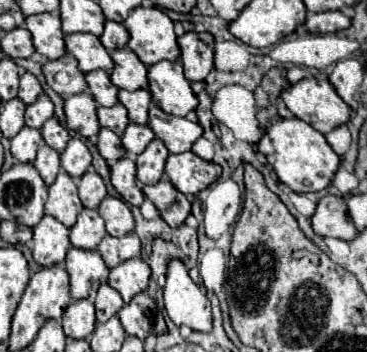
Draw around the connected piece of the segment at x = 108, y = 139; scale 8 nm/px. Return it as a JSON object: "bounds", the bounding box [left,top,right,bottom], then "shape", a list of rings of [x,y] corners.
{"bounds":[97,128,125,162],"shape":[[[101,128],[99,134],[97,134],[97,150],[99,154],[107,160],[107,162],[115,162],[119,160],[121,156],[125,156],[125,148],[121,144],[121,138],[117,134],[113,134],[111,130],[105,130]]]}

